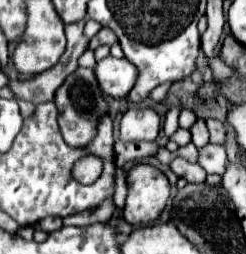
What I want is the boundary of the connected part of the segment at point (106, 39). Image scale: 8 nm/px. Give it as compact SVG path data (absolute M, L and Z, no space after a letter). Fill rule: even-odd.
M101 28L101 30L91 38L89 50L95 50L95 48L101 46L101 44L115 44L115 42L117 42L117 36L113 34L113 30L111 30L111 28Z

